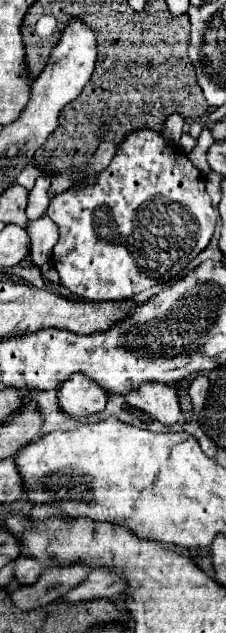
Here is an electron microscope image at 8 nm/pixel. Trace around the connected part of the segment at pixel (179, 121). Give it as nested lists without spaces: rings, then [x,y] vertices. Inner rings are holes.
[[[178,115],[168,117],[166,123],[162,125],[162,131],[160,131],[160,133],[166,135],[166,141],[178,143],[178,139],[180,139],[180,135],[182,135],[182,125],[184,125],[184,119],[182,119],[182,117],[178,117]]]

